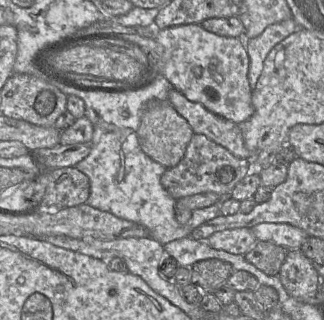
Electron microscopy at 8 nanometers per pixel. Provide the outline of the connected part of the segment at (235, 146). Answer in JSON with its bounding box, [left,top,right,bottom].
[168,88,255,160]

